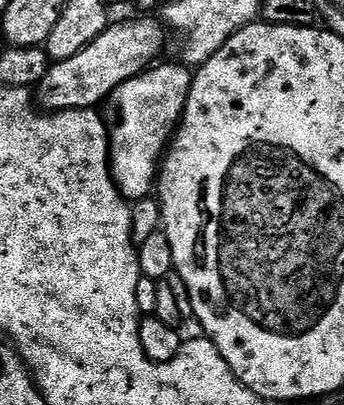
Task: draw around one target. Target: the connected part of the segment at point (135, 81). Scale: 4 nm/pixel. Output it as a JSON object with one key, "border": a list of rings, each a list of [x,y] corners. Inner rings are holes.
{"border":[[[177,62],[178,64],[163,63],[143,71],[141,75],[135,75],[133,79],[126,80],[118,90],[112,92],[106,103],[106,107],[112,110],[112,119],[110,115],[112,179],[121,195],[129,201],[146,199],[153,194],[158,183],[158,172],[162,166],[162,160],[170,146],[170,140],[176,134],[176,128],[180,125],[180,118],[184,116],[186,101],[192,88],[194,75],[187,66],[181,65],[179,62]]]}

